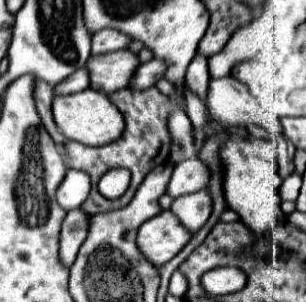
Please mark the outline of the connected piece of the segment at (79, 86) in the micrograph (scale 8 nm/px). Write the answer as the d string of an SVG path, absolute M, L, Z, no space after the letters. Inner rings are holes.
M79 69L75 71L75 75L71 75L71 79L67 79L67 83L59 83L59 87L55 87L57 95L67 95L67 93L77 93L89 87L89 71L87 69Z

